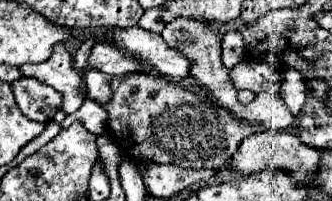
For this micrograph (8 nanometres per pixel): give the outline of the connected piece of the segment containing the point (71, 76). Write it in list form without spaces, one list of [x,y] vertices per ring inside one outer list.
[[[57,45],[45,63],[23,65],[21,71],[25,77],[35,77],[37,81],[57,89],[63,95],[61,111],[65,115],[75,113],[89,97],[87,85],[83,83],[83,77],[73,69],[73,57],[65,45]]]

